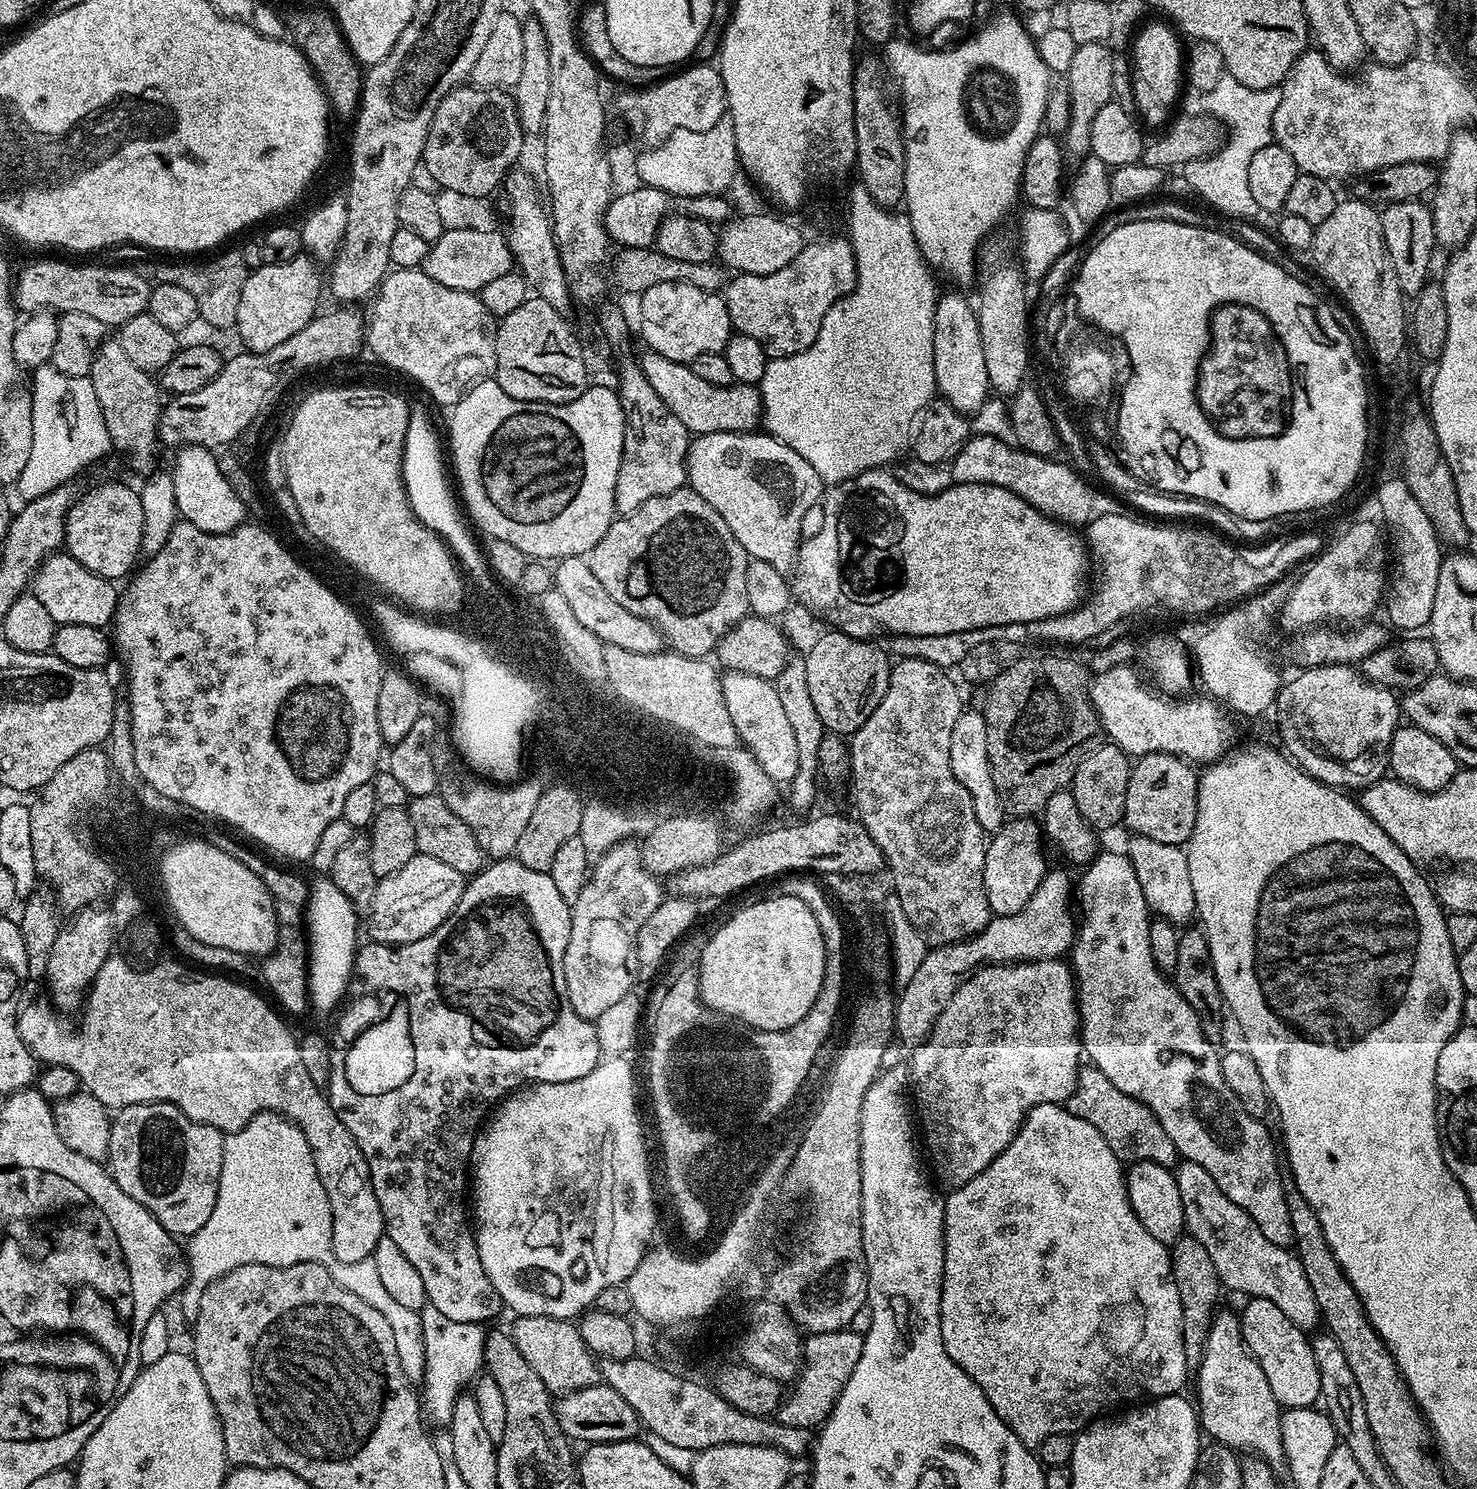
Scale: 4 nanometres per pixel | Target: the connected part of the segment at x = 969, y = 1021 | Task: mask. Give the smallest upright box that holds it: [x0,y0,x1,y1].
[907,958,1082,1189]

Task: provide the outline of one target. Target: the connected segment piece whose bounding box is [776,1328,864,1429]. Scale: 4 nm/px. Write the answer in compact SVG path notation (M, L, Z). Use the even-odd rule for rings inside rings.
M852 1329L811 1333L802 1344L802 1365L793 1383L793 1390L777 1408L776 1419L786 1426L802 1426L811 1429L820 1426L836 1405L846 1382L857 1368L864 1349L864 1336Z

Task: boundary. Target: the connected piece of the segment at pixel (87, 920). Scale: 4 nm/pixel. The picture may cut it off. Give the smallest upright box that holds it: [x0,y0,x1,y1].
[46,906,118,1013]

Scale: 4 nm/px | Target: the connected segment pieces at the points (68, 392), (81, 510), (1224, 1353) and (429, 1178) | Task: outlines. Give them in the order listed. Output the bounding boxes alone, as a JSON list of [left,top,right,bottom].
[[14,363,112,502],[63,484,144,582],[1194,1310,1285,1466],[326,858,602,1326]]

